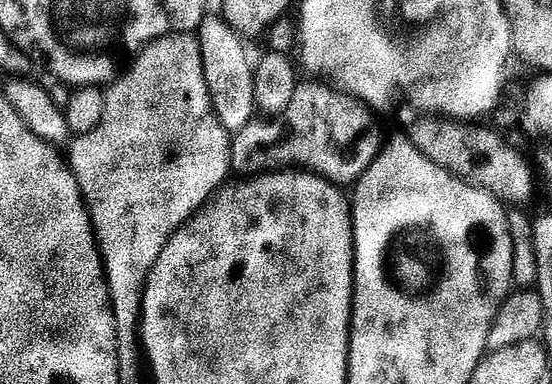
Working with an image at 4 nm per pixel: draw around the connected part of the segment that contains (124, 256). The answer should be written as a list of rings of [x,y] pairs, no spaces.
[[[187,33],[159,38],[157,42],[152,43],[151,46],[147,46],[147,48],[140,53],[135,62],[132,63],[131,68],[125,72],[117,82],[112,83],[106,94],[108,107],[106,108],[104,119],[100,127],[93,133],[73,137],[70,165],[72,169],[76,171],[76,177],[79,178],[85,195],[92,196],[92,193],[96,190],[97,196],[100,197],[96,202],[96,206],[100,209],[101,220],[108,226],[103,227],[101,225],[99,227],[98,238],[101,251],[103,251],[102,257],[111,289],[115,291],[119,297],[121,294],[124,298],[132,298],[135,294],[137,297],[137,295],[141,293],[148,274],[154,268],[158,256],[162,256],[162,252],[168,242],[171,241],[176,234],[180,233],[197,214],[201,213],[205,206],[213,201],[214,195],[225,185],[223,182],[227,180],[228,173],[232,170],[233,135],[220,125],[212,109],[210,86],[206,78],[204,82],[204,74],[206,75],[206,67],[204,65],[204,56],[199,37]]]

